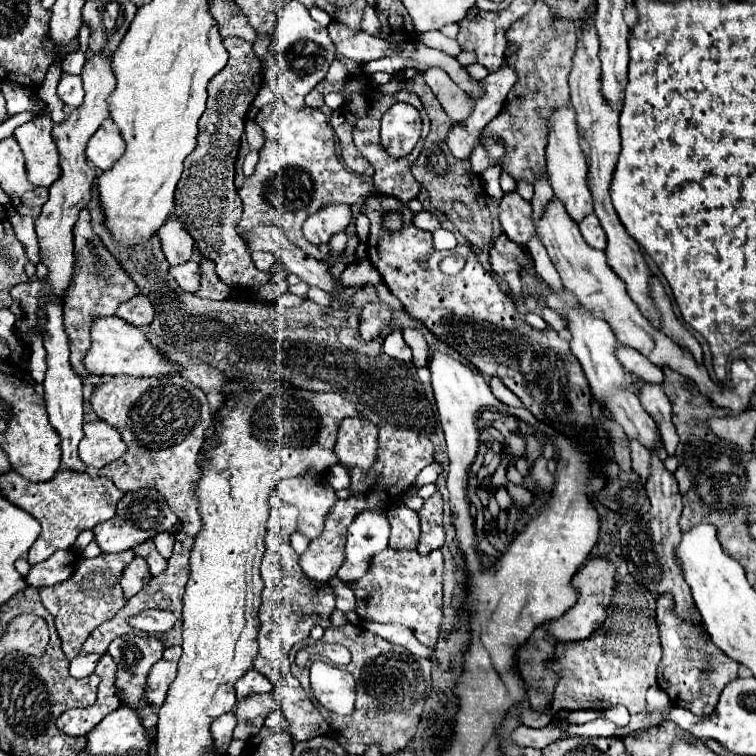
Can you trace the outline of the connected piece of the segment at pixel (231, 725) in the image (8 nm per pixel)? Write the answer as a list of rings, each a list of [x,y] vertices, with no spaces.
[[[233,712],[223,714],[213,721],[211,724],[211,733],[217,751],[222,753],[227,752],[236,724],[237,720]]]

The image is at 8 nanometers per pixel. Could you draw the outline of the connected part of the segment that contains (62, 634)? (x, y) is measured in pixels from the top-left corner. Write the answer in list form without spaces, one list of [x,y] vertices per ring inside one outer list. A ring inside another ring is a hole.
[[[133,550],[117,552],[117,554],[99,554],[97,558],[81,558],[77,562],[77,570],[73,570],[73,578],[69,582],[61,582],[57,586],[39,588],[43,606],[55,616],[57,634],[63,642],[63,652],[69,660],[77,656],[81,644],[89,638],[89,634],[103,622],[111,620],[123,606],[123,590],[119,586],[119,578],[123,568],[135,558]]]

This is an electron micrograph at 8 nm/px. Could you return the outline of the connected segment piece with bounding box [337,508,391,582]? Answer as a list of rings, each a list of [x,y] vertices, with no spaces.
[[[375,508],[357,514],[357,518],[349,524],[347,546],[345,546],[345,562],[341,564],[337,576],[343,582],[359,580],[369,564],[369,558],[375,552],[387,548],[389,540],[389,520],[385,508]]]

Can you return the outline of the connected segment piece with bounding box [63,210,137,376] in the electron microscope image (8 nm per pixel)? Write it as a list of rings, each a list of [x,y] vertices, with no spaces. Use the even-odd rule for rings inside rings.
[[[81,210],[79,220],[73,228],[73,244],[75,244],[75,272],[73,278],[63,292],[63,324],[69,334],[71,346],[71,366],[79,376],[87,376],[89,372],[81,366],[81,358],[89,348],[89,322],[97,316],[113,316],[125,300],[135,296],[135,282],[121,270],[119,262],[105,250],[99,236],[91,230],[89,210]]]

